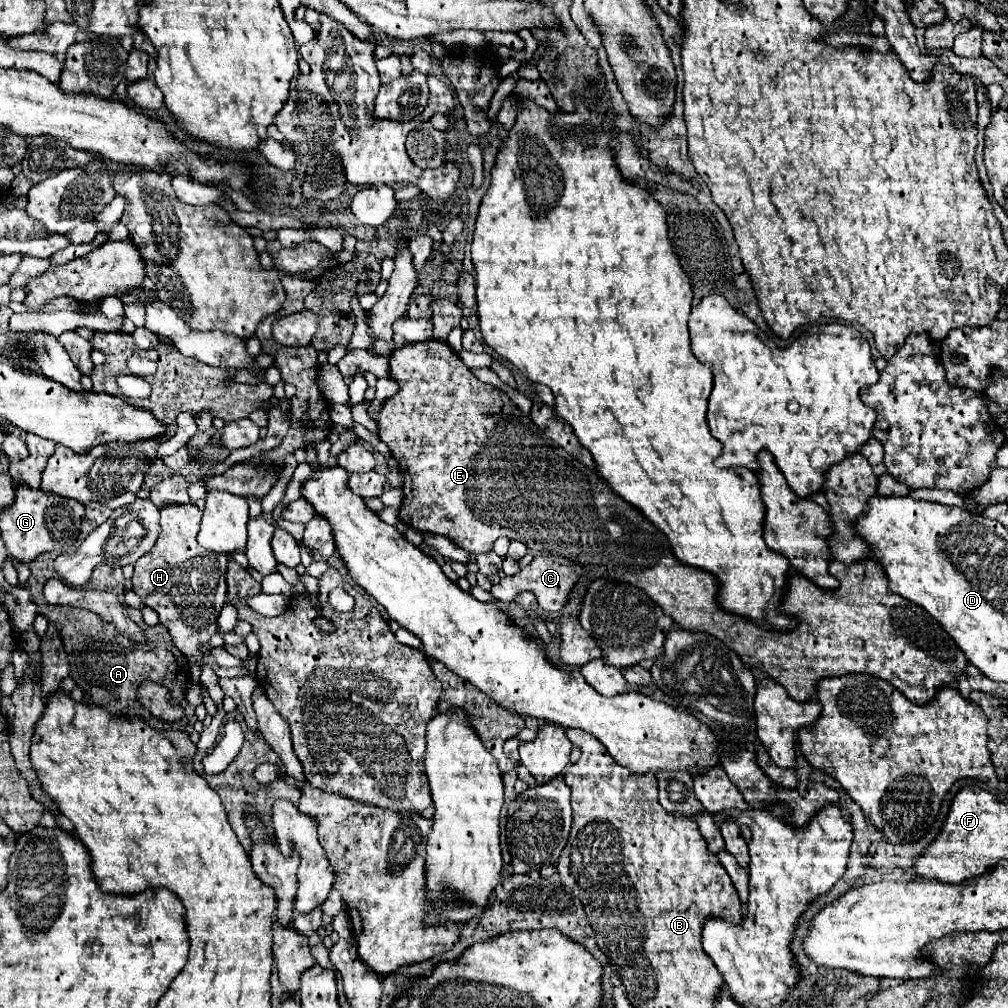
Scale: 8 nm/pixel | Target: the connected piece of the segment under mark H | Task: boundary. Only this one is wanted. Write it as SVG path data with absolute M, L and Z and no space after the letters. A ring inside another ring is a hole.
M169 503L161 507L161 535L155 547L135 563L133 591L145 605L159 613L159 621L169 629L175 647L189 661L205 661L201 647L217 631L217 617L227 603L225 571L227 553L211 553L197 543L201 509L193 503Z

